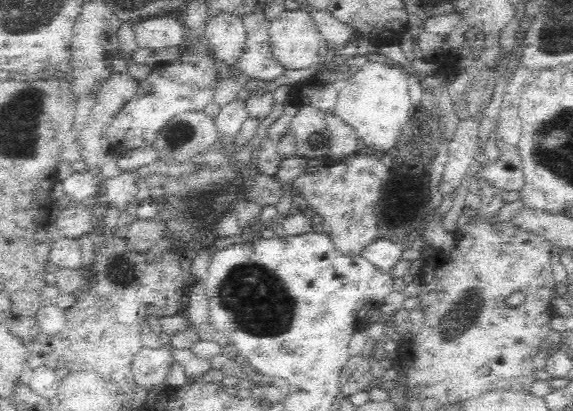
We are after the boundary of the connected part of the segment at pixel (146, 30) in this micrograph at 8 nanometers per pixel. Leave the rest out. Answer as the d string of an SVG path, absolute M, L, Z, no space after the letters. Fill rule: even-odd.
M153 16L133 24L135 40L143 48L163 50L163 48L179 48L184 40L184 24L181 19Z

